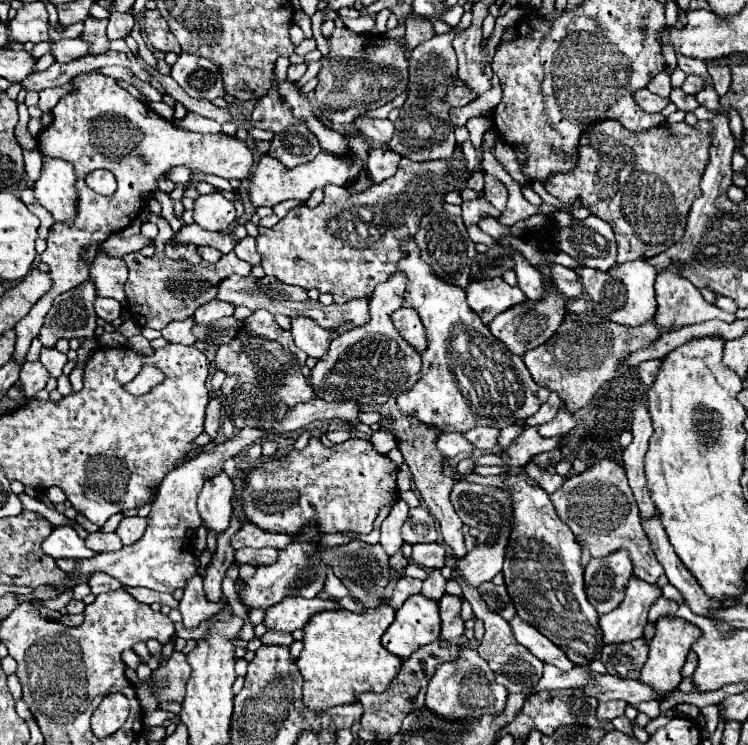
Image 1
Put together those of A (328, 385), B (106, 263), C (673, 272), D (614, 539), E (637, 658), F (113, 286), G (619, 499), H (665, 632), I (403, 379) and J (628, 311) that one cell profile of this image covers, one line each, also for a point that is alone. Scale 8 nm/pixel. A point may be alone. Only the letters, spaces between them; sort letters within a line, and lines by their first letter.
A I
B F
C
D G
E
H
J

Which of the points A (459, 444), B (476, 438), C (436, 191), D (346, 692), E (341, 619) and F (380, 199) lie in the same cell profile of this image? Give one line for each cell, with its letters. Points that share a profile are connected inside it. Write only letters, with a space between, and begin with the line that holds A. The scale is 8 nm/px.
A
B
C F
D E

